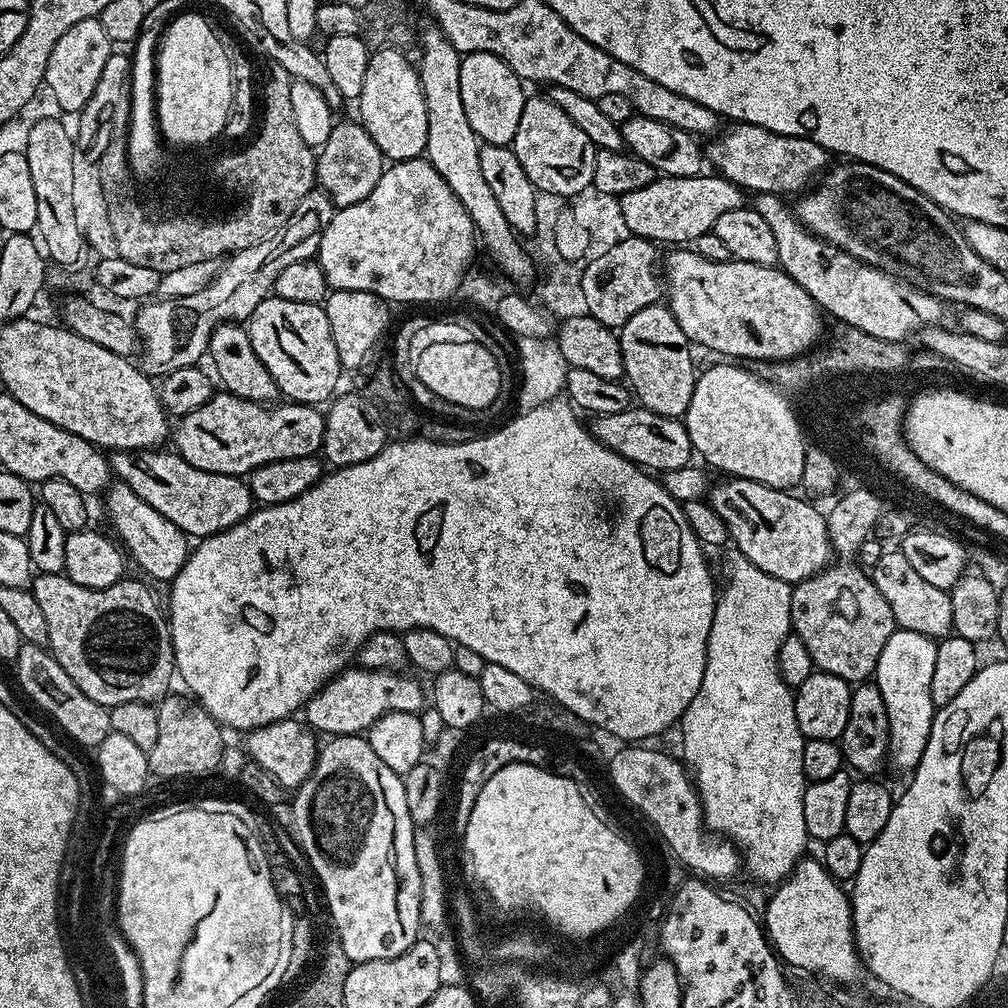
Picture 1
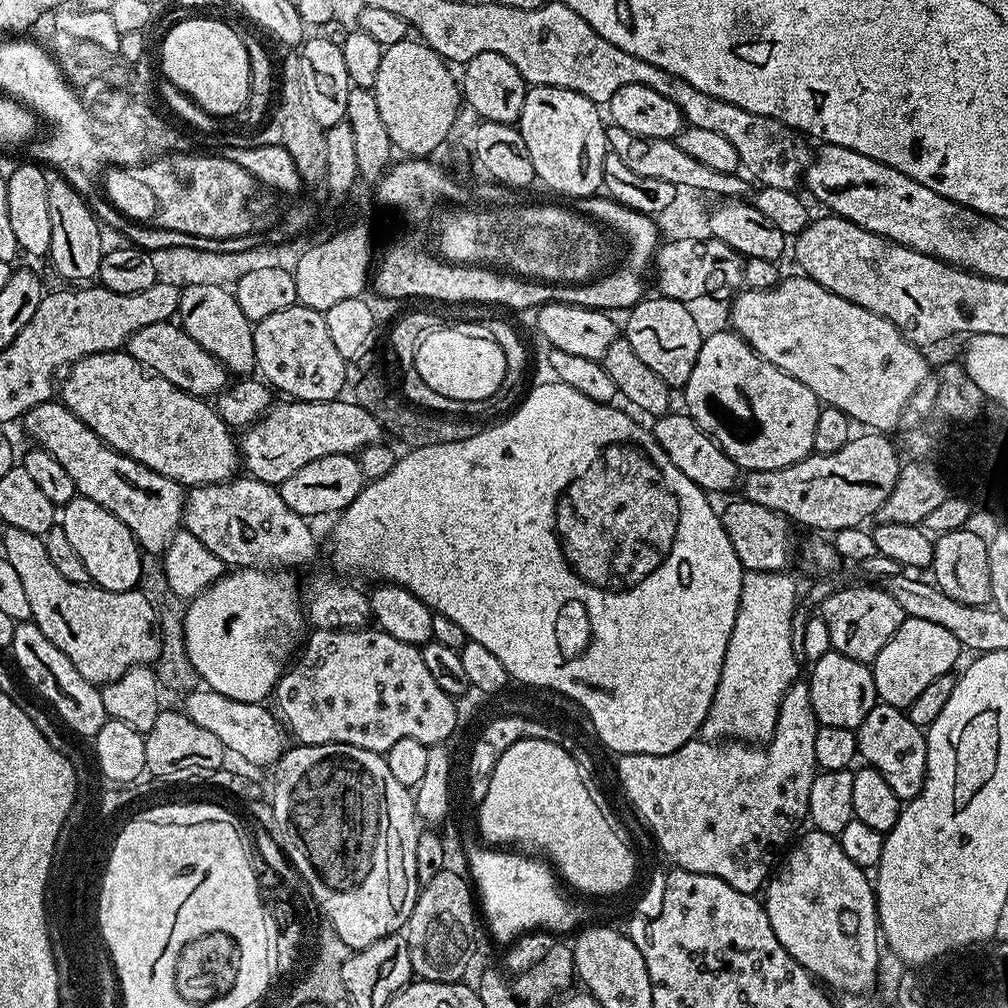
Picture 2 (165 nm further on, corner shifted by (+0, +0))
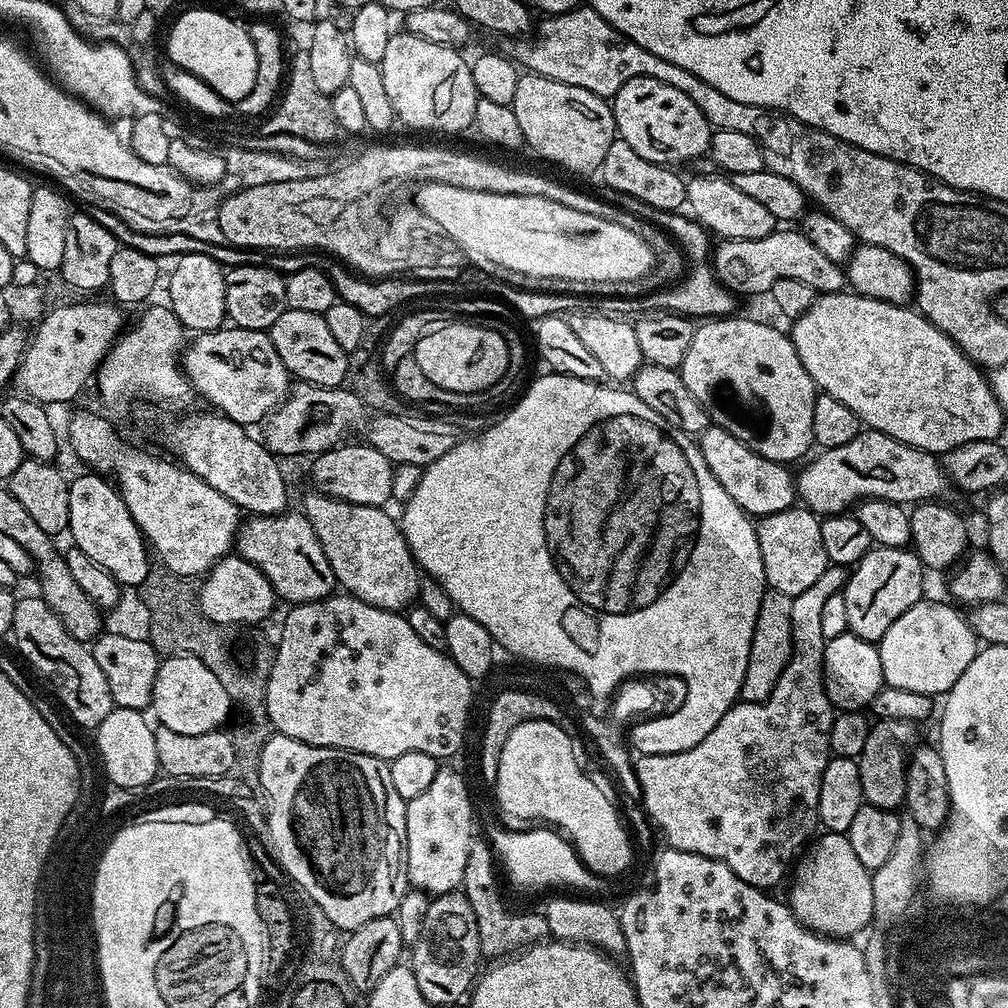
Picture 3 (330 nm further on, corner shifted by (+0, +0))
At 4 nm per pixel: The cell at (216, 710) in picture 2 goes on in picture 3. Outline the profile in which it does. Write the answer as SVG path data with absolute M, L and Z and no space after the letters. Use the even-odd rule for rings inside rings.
M170 656L161 659L160 669L154 678L151 715L162 728L175 730L177 734L206 734L223 729L228 715L234 712L232 699L226 694L222 682L201 660L194 656Z

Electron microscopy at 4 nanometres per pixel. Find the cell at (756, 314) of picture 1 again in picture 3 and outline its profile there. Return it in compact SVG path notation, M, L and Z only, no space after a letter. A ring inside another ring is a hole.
M851 290L843 292L826 292L817 295L816 301L806 310L806 314L795 317L793 328L790 328L792 344L798 350L798 358L802 366L810 374L817 389L823 395L838 398L842 406L850 406L853 414L860 419L861 425L867 426L873 432L881 432L890 438L894 438L903 444L909 444L915 448L921 448L924 452L933 454L947 454L953 452L958 446L978 442L979 440L999 441L1000 431L1004 428L1006 413L1001 410L996 395L992 392L989 377L982 371L980 365L976 364L961 350L942 330L938 330L926 317L920 315L915 307L902 304L891 304L885 300L875 300L869 296L861 296Z

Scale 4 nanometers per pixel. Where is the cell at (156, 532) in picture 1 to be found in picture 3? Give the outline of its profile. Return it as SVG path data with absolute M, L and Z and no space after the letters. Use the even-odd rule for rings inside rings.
M229 554L217 562L203 577L200 592L198 588L198 607L206 619L217 626L228 624L256 624L264 620L278 604L278 597L267 580L266 574L237 554Z

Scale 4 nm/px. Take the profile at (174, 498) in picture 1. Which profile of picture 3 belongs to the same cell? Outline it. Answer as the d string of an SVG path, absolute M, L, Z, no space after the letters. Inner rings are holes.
M288 510L275 516L252 516L245 519L237 532L237 555L258 566L271 582L277 597L286 604L305 604L324 600L337 587L330 562L314 528L299 511Z

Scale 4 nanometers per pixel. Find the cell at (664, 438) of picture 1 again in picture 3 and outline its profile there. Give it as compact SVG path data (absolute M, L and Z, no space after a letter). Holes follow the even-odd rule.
M709 426L705 432L699 433L698 443L702 458L706 458L706 466L710 466L710 474L722 482L722 490L726 490L726 494L730 494L730 498L734 498L749 516L759 518L778 514L797 503L796 481L789 465L762 458L762 454L750 450L750 446L724 428Z

